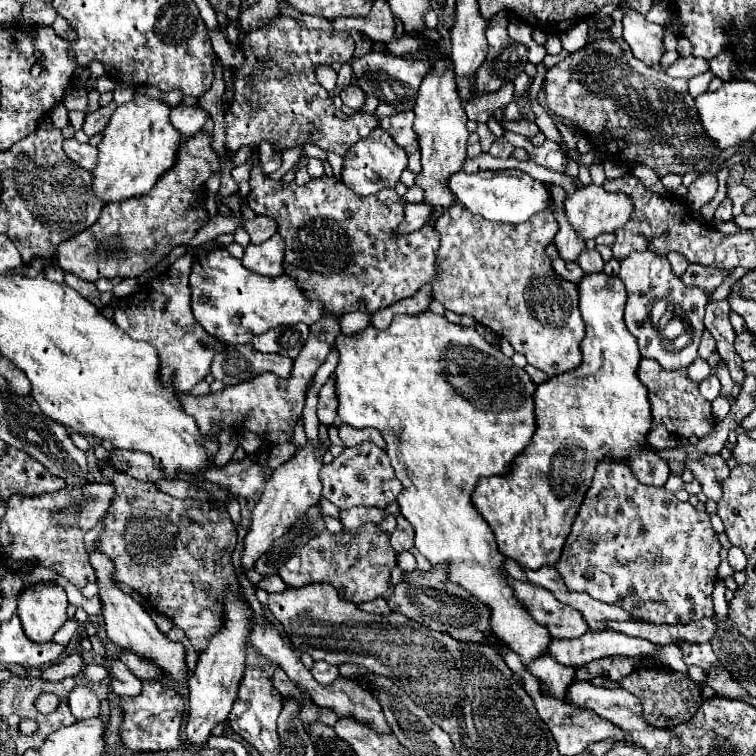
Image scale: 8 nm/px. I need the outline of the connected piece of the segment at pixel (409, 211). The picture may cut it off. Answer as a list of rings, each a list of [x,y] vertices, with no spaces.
[[[406,203],[404,206],[404,222],[400,224],[400,228],[396,230],[398,234],[408,234],[408,232],[414,232],[414,230],[418,230],[418,228],[422,228],[424,224],[426,224],[426,220],[428,220],[428,216],[430,216],[430,206],[426,206],[426,204],[415,203]]]

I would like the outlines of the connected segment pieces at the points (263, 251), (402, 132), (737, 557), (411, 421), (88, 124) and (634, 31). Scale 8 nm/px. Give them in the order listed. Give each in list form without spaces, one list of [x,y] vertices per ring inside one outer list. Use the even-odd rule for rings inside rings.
[[[274,234],[264,244],[250,244],[244,250],[242,262],[246,268],[262,274],[262,276],[278,276],[282,274],[282,236]]]
[[[398,112],[394,116],[386,116],[380,120],[380,126],[384,130],[390,132],[390,136],[394,138],[394,142],[404,148],[408,152],[408,170],[412,170],[414,174],[420,172],[420,156],[418,156],[418,140],[414,136],[414,128],[412,128],[412,120],[410,120],[412,112]]]
[[[732,546],[732,548],[728,550],[728,562],[730,562],[730,566],[732,566],[736,572],[738,572],[738,570],[744,570],[744,568],[746,568],[746,556],[744,556],[742,548]]]
[[[430,310],[420,312],[416,316],[394,316],[392,324],[386,330],[378,330],[374,326],[368,326],[366,330],[354,334],[354,336],[338,336],[338,340],[334,342],[334,346],[340,352],[340,360],[336,366],[336,394],[338,394],[338,416],[344,424],[354,426],[354,428],[376,428],[380,430],[380,434],[386,440],[386,452],[392,460],[392,466],[396,470],[396,478],[402,482],[402,492],[398,494],[398,504],[400,504],[400,512],[402,516],[414,526],[416,532],[416,550],[426,556],[430,560],[432,566],[446,566],[448,568],[448,580],[462,586],[464,590],[468,590],[472,596],[476,596],[478,600],[482,600],[482,604],[486,604],[490,608],[490,630],[494,632],[494,636],[498,636],[506,646],[510,646],[522,660],[522,664],[526,666],[526,670],[538,680],[540,684],[540,692],[542,696],[552,696],[560,702],[566,702],[566,688],[570,688],[570,684],[576,682],[576,668],[562,668],[562,664],[558,664],[556,660],[550,660],[550,656],[546,656],[546,648],[550,644],[550,634],[546,632],[546,628],[542,628],[542,624],[534,624],[530,612],[526,612],[526,608],[522,608],[522,604],[518,604],[518,598],[514,598],[514,590],[508,586],[508,572],[504,568],[504,556],[498,552],[496,548],[496,540],[494,540],[494,532],[492,528],[488,528],[486,520],[482,518],[482,514],[478,510],[474,510],[472,506],[472,492],[476,488],[476,482],[480,478],[486,476],[504,476],[510,472],[514,456],[518,456],[524,446],[528,446],[528,442],[532,440],[534,432],[536,432],[536,420],[534,420],[534,392],[536,392],[536,384],[530,380],[528,372],[524,368],[518,368],[510,358],[506,358],[500,348],[488,344],[474,328],[462,328],[458,324],[452,324],[446,320],[446,316],[436,316]],[[502,410],[510,412],[510,416],[502,416]]]
[[[112,102],[112,104],[108,104],[108,106],[104,106],[104,108],[98,108],[96,112],[88,114],[86,120],[84,120],[84,132],[86,132],[88,136],[94,136],[94,134],[102,132],[102,130],[106,128],[106,124],[108,124],[114,108],[116,108],[116,106],[114,106],[114,102]]]
[[[624,8],[624,40],[630,44],[632,54],[642,60],[646,66],[658,68],[664,54],[664,32],[660,24],[650,24],[638,12]]]

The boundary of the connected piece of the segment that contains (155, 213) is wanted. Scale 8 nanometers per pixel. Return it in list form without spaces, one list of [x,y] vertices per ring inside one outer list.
[[[204,132],[182,142],[174,168],[162,174],[146,196],[106,204],[92,228],[86,228],[82,234],[74,236],[74,240],[64,240],[58,246],[58,266],[62,272],[70,272],[88,282],[116,276],[136,278],[166,258],[172,248],[186,246],[208,220],[204,204],[198,202],[196,196],[208,176],[220,172],[220,158],[212,150],[210,142],[212,138]]]

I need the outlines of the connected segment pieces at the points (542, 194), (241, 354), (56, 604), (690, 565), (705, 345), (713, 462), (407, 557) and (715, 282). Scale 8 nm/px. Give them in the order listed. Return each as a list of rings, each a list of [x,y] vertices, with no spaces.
[[[486,170],[476,174],[456,172],[448,184],[456,200],[462,202],[470,212],[494,222],[522,224],[530,220],[530,216],[536,216],[538,212],[546,212],[552,206],[552,196],[548,188],[522,170],[496,170],[496,172]]]
[[[234,344],[224,348],[212,362],[212,376],[226,386],[246,382],[258,374],[272,372],[280,378],[290,376],[294,360],[278,354],[258,352],[252,344]]]
[[[38,582],[18,596],[18,616],[32,642],[50,642],[54,632],[66,622],[66,592],[52,582]]]
[[[600,462],[556,570],[570,590],[588,592],[592,598],[616,604],[636,618],[652,624],[686,624],[714,614],[712,590],[718,580],[720,550],[722,546],[704,510],[696,510],[690,502],[678,502],[665,488],[640,484],[626,464]]]
[[[706,330],[704,334],[702,334],[702,340],[700,340],[700,346],[698,346],[698,356],[700,358],[708,358],[712,352],[716,350],[716,344],[714,344],[714,336],[710,336],[710,332]]]
[[[720,454],[706,456],[704,460],[686,460],[684,468],[688,468],[694,474],[694,478],[702,484],[702,490],[708,498],[722,498],[722,482],[728,478],[730,468]]]
[[[404,550],[404,552],[398,556],[398,566],[400,566],[402,570],[406,570],[406,572],[418,570],[418,566],[416,566],[416,556],[414,556],[412,552]]]
[[[690,264],[686,268],[686,272],[682,274],[682,282],[688,288],[702,288],[706,294],[712,294],[722,280],[728,276],[728,270],[720,270],[720,268],[706,268],[700,264]]]

